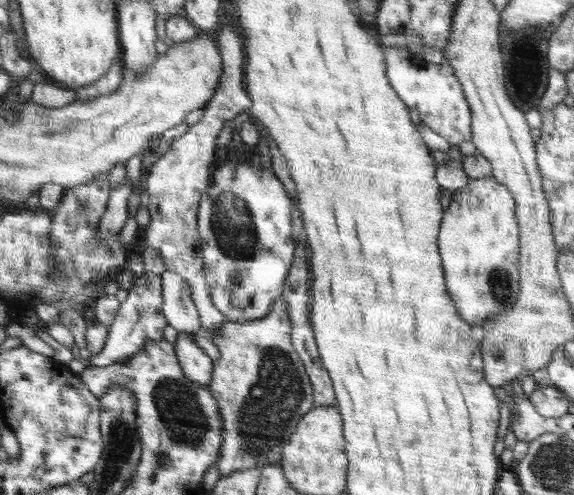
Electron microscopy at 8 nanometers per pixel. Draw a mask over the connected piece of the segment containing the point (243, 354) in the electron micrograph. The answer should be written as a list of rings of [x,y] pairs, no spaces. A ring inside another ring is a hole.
[[[280,294],[266,316],[244,322],[226,321],[209,338],[220,352],[220,359],[213,361],[208,390],[218,400],[224,426],[224,443],[216,461],[221,477],[244,469],[268,471],[279,463],[282,446],[290,441],[302,416],[313,408],[311,383],[300,356],[292,347],[292,324],[286,309],[288,301]]]

